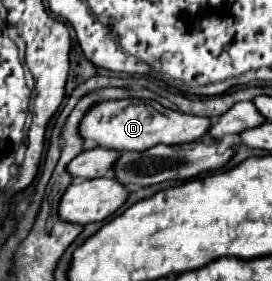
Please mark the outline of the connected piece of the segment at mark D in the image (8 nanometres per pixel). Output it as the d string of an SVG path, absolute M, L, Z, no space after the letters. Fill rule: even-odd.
M124 100L124 102L102 102L98 106L94 106L82 120L80 124L80 134L86 140L96 142L98 146L106 146L106 148L114 148L114 150L138 150L144 152L150 146L156 144L166 144L166 146L176 146L182 142L194 142L200 140L208 134L212 122L208 118L200 118L200 116L190 116L184 112L174 112L168 108L156 108L144 102L132 102L132 100Z

